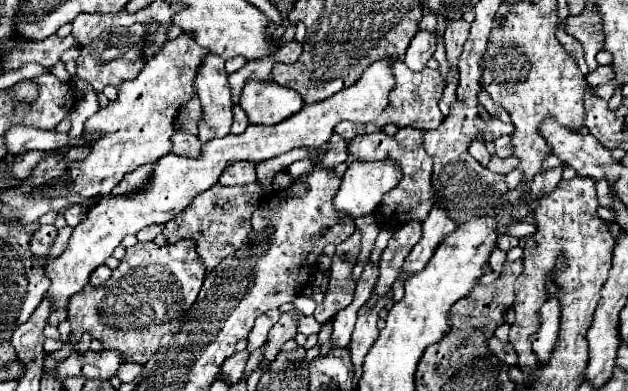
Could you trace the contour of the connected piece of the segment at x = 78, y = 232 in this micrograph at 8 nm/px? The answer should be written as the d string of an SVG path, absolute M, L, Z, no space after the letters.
M376 61L362 73L362 77L352 87L324 101L304 105L300 113L294 113L292 117L280 121L280 125L272 125L272 127L248 125L246 131L240 135L226 135L222 139L206 141L202 143L202 151L198 159L178 157L174 153L168 153L160 157L160 161L156 161L154 171L142 189L126 195L108 195L84 203L80 223L72 231L74 235L68 241L68 249L64 249L62 255L50 259L48 265L44 267L46 277L52 281L46 291L46 297L52 303L50 317L46 323L58 325L60 321L66 319L68 297L82 291L88 285L90 273L98 265L106 263L106 259L112 255L112 251L120 245L120 241L126 235L136 235L140 229L152 223L170 221L176 213L180 213L180 209L184 209L184 205L188 205L188 201L192 201L192 197L196 197L196 193L202 193L204 189L216 185L222 171L236 161L262 163L296 147L320 147L330 139L336 123L344 119L362 121L362 123L376 121L376 117L388 105L388 93L392 91L392 85L394 85L394 77L390 73L390 61Z

